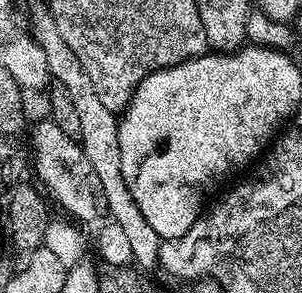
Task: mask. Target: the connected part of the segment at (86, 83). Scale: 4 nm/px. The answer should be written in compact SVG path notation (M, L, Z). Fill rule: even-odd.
M62 66L56 80L66 84L66 88L73 97L74 108L77 109L78 120L81 121L79 141L87 158L90 159L92 168L95 172L97 185L99 186L104 202L108 204L108 210L111 213L111 219L124 229L127 239L129 239L133 261L144 270L146 268L156 268L160 261L161 239L146 223L146 218L133 199L132 192L124 182L124 173L121 172L121 148L118 140L119 119L112 111L106 108L102 100L98 97L97 89L91 83L90 76L81 66ZM74 67L74 68L72 68Z

